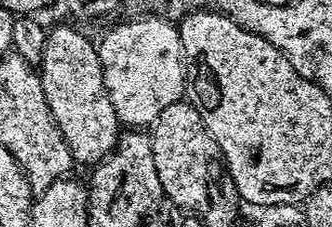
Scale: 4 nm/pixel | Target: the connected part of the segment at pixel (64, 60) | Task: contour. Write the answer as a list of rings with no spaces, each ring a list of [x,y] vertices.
[[[72,26],[51,27],[46,36],[44,55],[38,66],[42,90],[46,92],[46,104],[50,104],[50,112],[73,159],[77,163],[101,162],[116,147],[122,127],[114,112],[114,104],[110,104],[97,43],[91,42],[82,31],[75,30]]]

